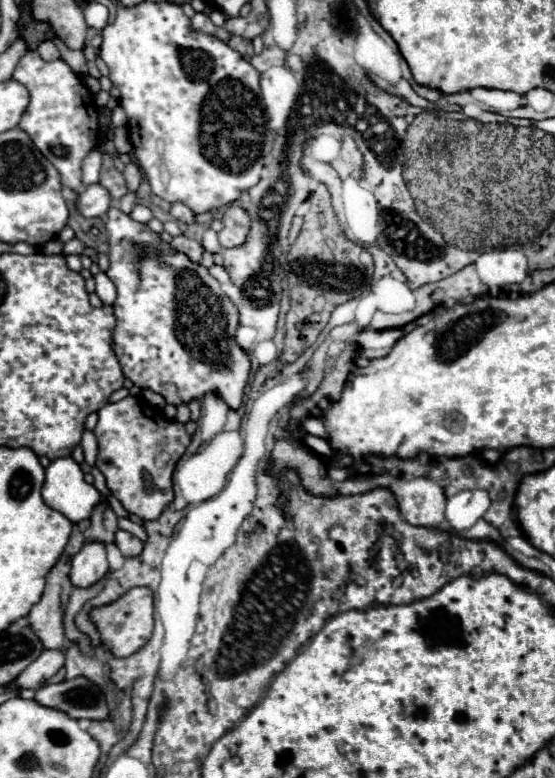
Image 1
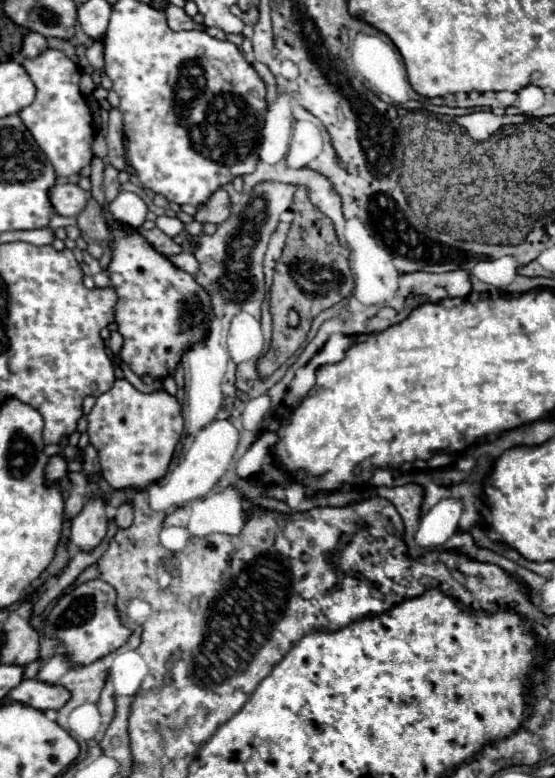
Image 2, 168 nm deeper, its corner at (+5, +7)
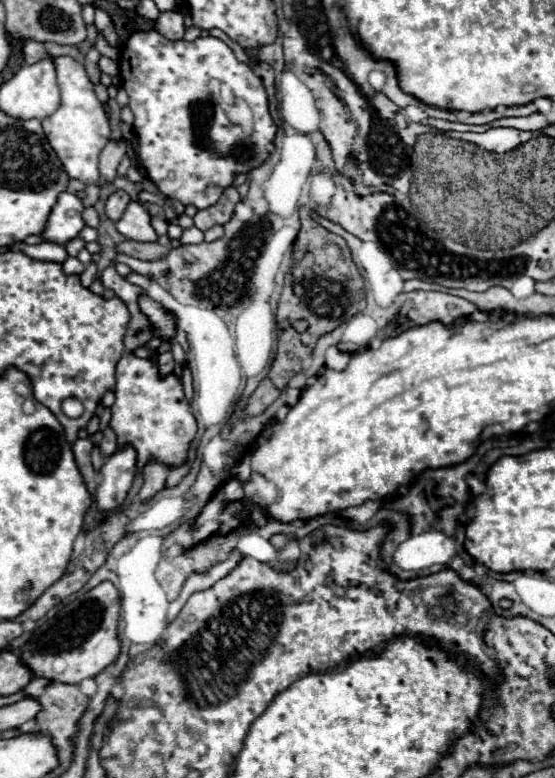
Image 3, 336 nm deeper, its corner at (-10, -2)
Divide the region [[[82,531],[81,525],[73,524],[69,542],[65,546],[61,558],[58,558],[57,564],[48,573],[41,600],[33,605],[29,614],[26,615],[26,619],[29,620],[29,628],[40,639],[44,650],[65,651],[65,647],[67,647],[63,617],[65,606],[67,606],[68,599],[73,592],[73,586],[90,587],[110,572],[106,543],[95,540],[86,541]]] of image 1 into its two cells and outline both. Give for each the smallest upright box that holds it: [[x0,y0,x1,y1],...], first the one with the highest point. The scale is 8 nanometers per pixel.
[[26,524,86,651],[70,540,110,587]]

